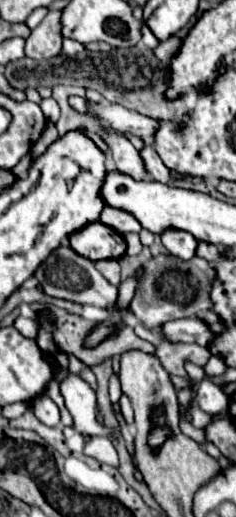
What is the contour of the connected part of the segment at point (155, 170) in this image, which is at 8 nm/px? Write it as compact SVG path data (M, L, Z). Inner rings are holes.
M145 147L145 149L141 151L141 157L143 157L143 161L145 161L147 173L149 173L155 181L159 181L159 183L169 183L169 171L167 171L167 167L163 165L161 157L155 153L153 147Z

